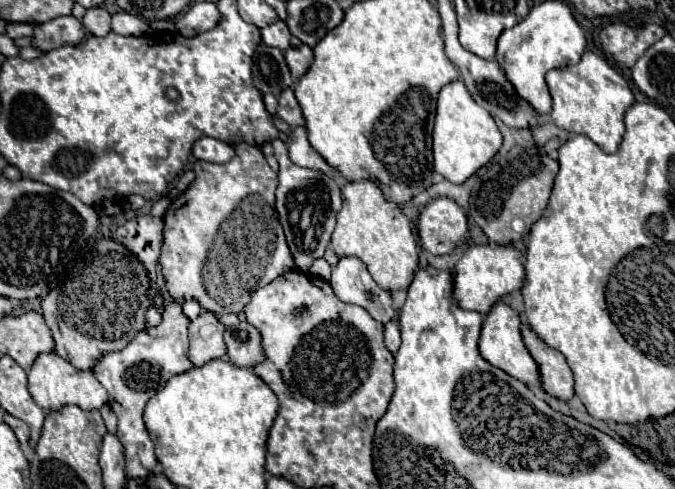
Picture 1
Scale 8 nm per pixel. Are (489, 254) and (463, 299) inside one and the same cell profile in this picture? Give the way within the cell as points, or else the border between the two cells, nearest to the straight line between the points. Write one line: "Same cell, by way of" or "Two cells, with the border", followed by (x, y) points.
Same cell, by way of (483, 267), (477, 277), (475, 288)

